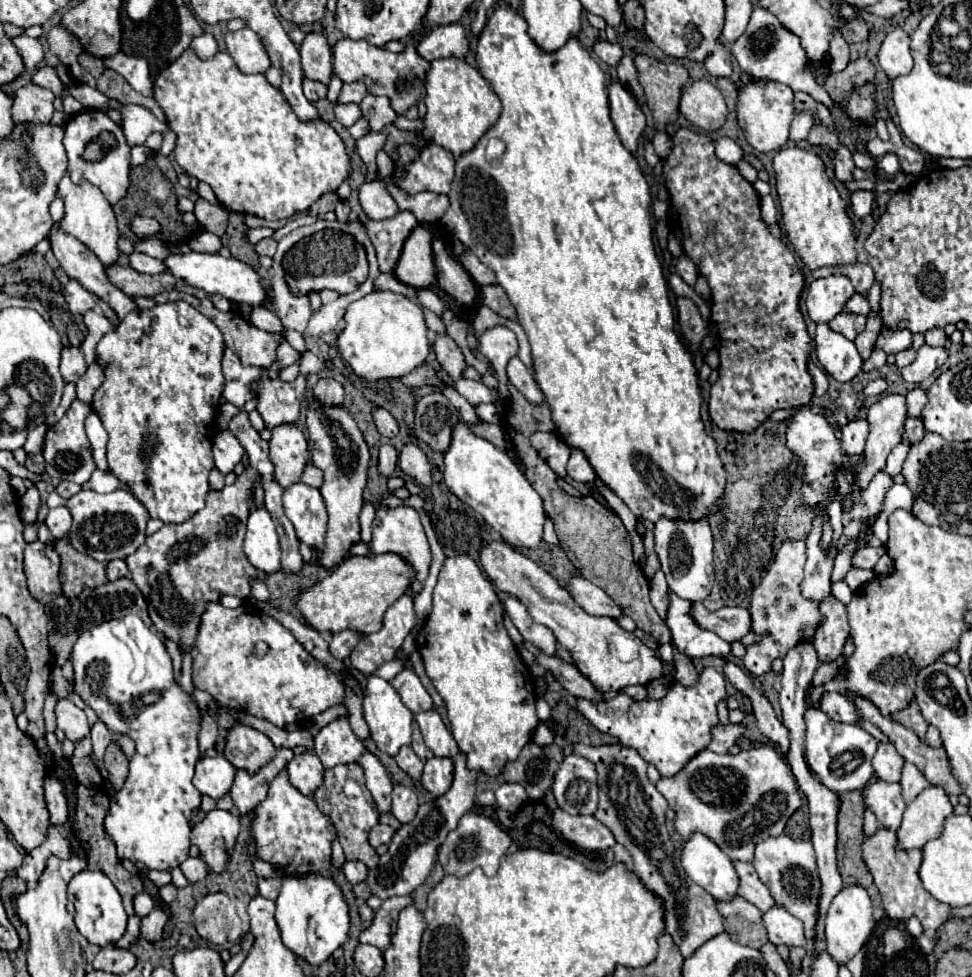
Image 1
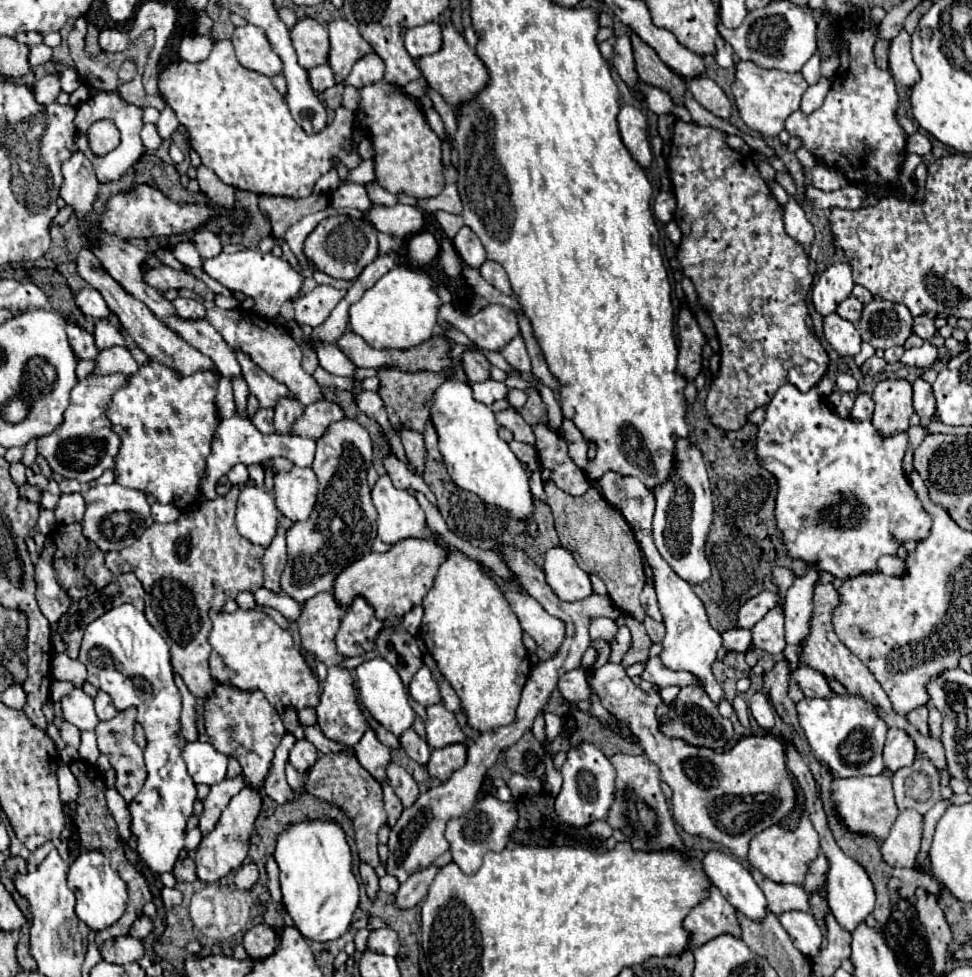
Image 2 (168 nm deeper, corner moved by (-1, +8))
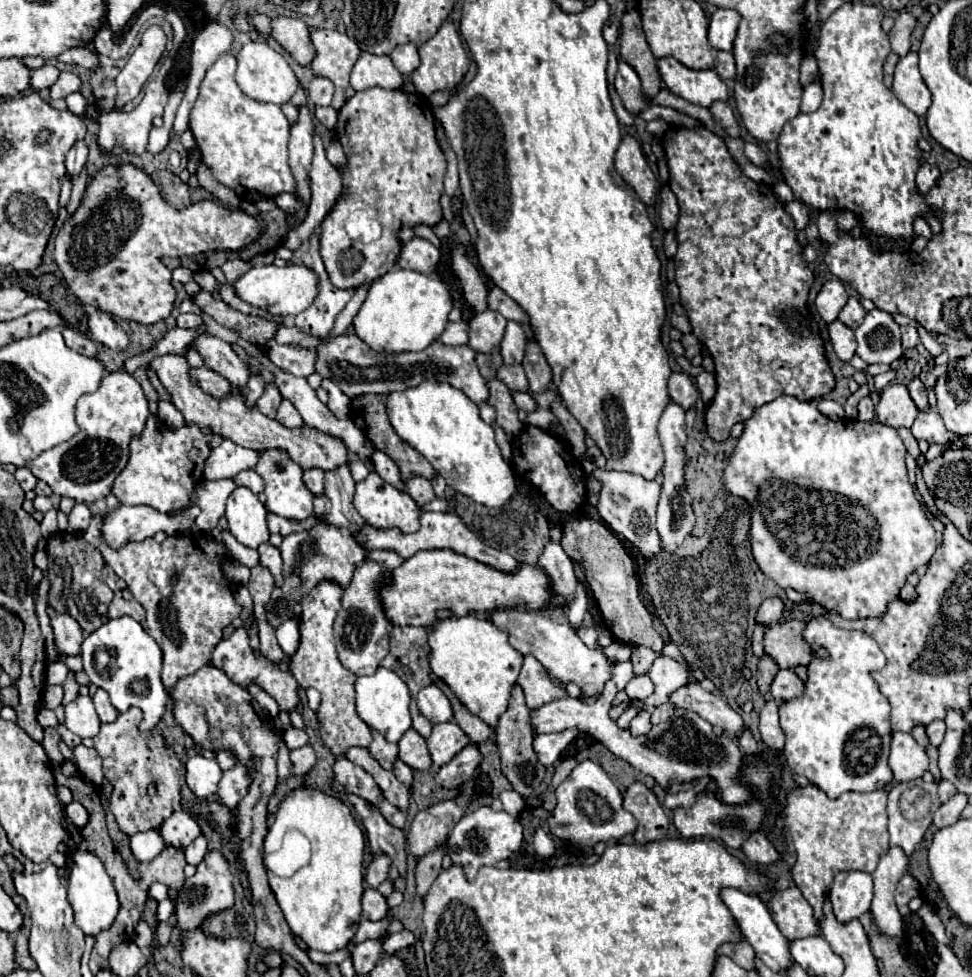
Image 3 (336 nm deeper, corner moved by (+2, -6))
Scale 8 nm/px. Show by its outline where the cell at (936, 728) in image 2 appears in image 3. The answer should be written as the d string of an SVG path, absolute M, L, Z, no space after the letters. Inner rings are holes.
M933 721L927 725L927 735L929 735L929 741L931 745L939 747L943 737L945 737L945 721Z

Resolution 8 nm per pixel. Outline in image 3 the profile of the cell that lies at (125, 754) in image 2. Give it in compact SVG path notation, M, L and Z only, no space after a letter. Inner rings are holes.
M137 707L119 713L113 723L103 723L99 735L93 739L95 749L103 759L103 775L113 785L109 799L117 825L129 837L141 831L159 829L161 823L177 809L181 809L181 761L157 731L139 731L143 713ZM155 785L155 795L147 795L147 787Z

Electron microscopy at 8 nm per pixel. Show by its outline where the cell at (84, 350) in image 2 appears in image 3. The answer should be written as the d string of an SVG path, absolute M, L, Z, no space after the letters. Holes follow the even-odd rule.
M65 327L63 331L63 339L67 343L67 347L71 347L73 351L79 351L83 355L97 355L97 347L91 339L87 339L85 335L81 335L79 331L71 329L71 327Z

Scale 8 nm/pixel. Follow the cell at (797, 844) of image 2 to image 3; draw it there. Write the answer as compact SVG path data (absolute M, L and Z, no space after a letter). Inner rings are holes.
M751 833L751 837L745 839L745 843L743 843L743 851L757 865L771 865L771 863L775 863L779 859L779 853L765 839L763 833Z

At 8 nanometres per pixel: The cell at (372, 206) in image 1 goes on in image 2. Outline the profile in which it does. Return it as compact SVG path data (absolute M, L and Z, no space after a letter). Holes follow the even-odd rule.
M372 203L368 209L368 219L378 231L398 239L408 239L424 227L422 213L418 213L416 207L402 203L396 203L392 207Z

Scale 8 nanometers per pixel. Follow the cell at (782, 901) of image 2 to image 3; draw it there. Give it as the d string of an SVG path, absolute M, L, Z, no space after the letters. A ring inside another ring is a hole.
M797 887L775 893L773 899L767 901L767 907L773 913L773 921L789 941L821 935L821 927L813 917L813 907Z

